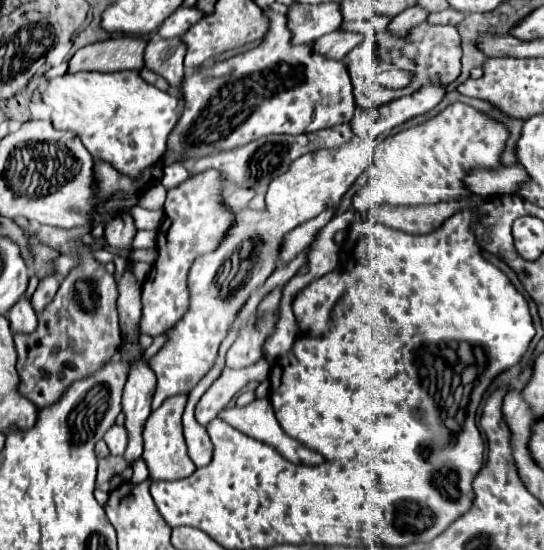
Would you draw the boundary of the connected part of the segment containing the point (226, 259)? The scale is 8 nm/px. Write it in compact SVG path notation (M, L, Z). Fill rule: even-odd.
M352 137L338 149L320 149L298 157L284 175L270 183L266 193L266 211L240 211L222 243L214 251L196 257L188 273L190 307L182 321L164 333L164 347L148 361L156 375L152 409L158 409L168 397L188 395L214 367L220 343L226 339L240 307L244 307L246 299L260 289L278 267L278 253L284 235L300 223L314 219L324 209L340 203L342 195L372 163L374 143L376 141L372 137Z

